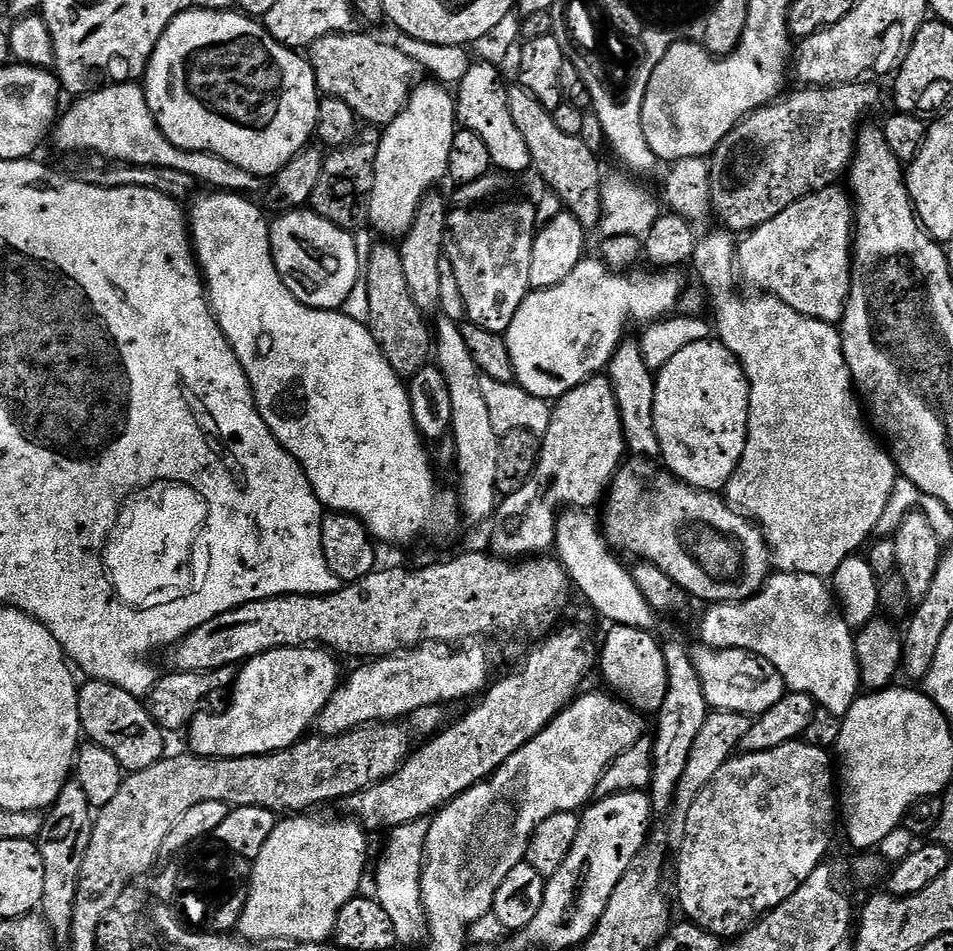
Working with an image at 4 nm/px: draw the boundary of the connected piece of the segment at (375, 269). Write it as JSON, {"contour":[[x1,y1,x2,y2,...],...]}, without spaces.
{"contour":[[384,243,388,244,378,245,366,256,366,320,393,370,401,378,415,378,430,363,434,352,434,336,431,331,428,333,428,324,424,321,427,320,425,313,420,311,410,294,401,249,395,243]]}

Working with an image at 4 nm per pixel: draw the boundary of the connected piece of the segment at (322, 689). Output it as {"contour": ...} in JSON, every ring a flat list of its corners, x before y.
{"contour":[[309,646,275,648,247,661,239,669,234,691,231,693,232,705,225,712,209,711,207,714,196,716,188,725,186,735,188,744,192,747,189,749,198,756,213,756,215,760,233,760,243,756,269,756,272,752,281,752,283,748,299,744,309,731,307,728,311,724,313,727,319,721,320,711,330,702,337,688,341,687,340,664,335,658,337,659,331,651,323,647]]}

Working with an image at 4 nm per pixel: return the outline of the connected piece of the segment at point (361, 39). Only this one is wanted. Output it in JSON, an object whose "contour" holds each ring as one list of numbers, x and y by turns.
{"contour":[[356,31,324,36,318,42,318,80,321,85,328,84,326,92,329,97,348,103,361,121,369,120,372,124,387,126,407,106,417,83,418,65,394,46,376,42,370,34,364,33,363,36]]}

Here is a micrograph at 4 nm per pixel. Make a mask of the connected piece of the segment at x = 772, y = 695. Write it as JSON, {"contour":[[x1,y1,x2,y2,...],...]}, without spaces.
{"contour":[[700,646,700,649,695,649,694,659,696,673,700,675,709,709,741,712,744,716,758,718,786,694,784,675,757,652,747,652,742,648,717,650]]}

